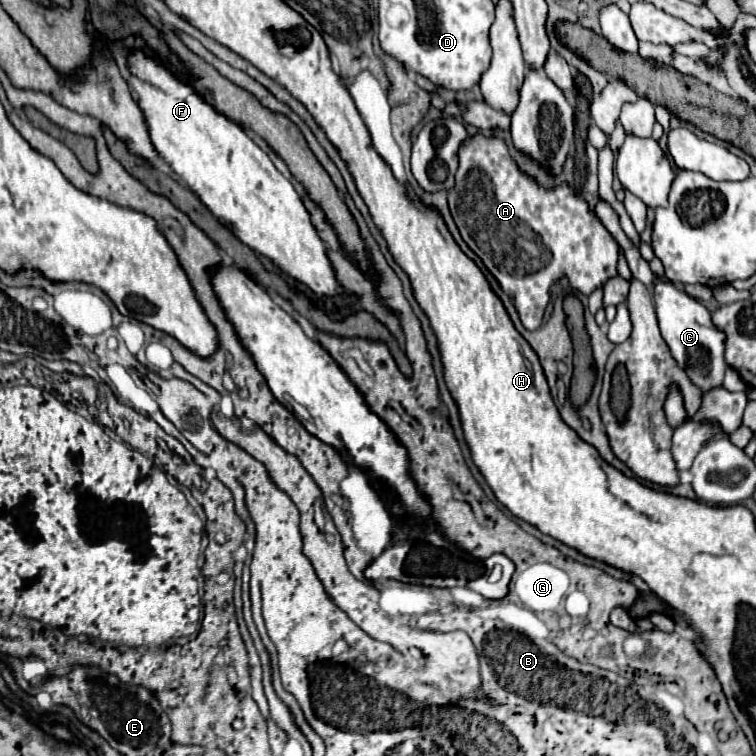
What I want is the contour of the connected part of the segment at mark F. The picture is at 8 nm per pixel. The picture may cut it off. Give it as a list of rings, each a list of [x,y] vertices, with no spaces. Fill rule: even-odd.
[[[143,52],[129,54],[127,68],[131,74],[131,84],[139,94],[139,108],[145,114],[153,146],[157,148],[159,156],[191,186],[191,190],[213,212],[213,216],[223,226],[227,226],[243,244],[263,256],[269,256],[279,270],[311,288],[317,296],[333,298],[343,292],[335,276],[333,264],[327,258],[325,242],[323,238],[319,238],[319,232],[311,222],[311,214],[307,214],[303,196],[295,190],[293,182],[275,166],[267,150],[261,148],[233,120],[215,112],[213,106],[209,106],[201,96],[197,96],[189,84],[183,84],[181,78],[177,78],[159,62],[147,58]]]

